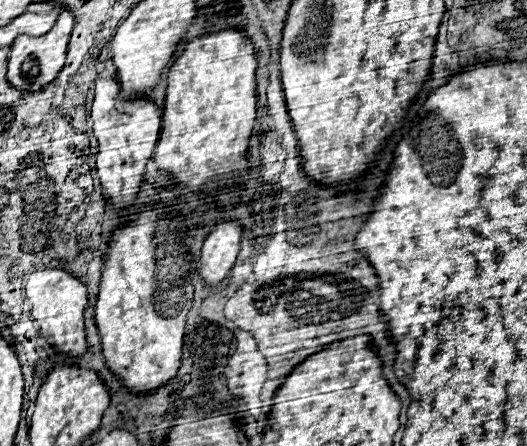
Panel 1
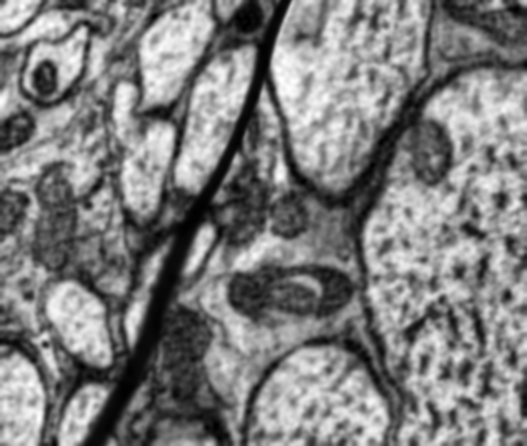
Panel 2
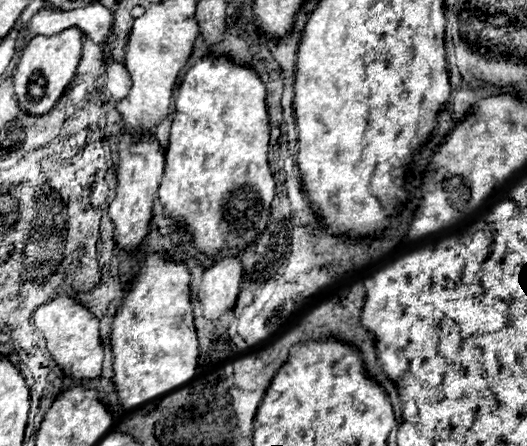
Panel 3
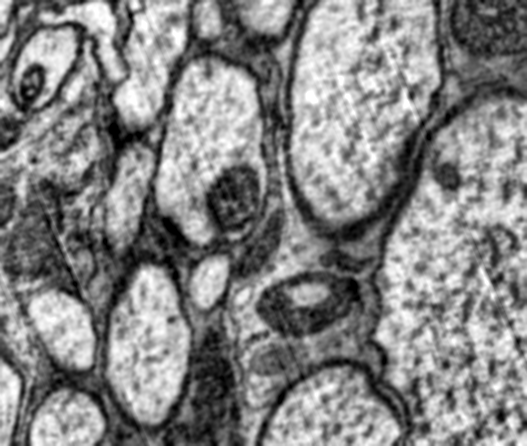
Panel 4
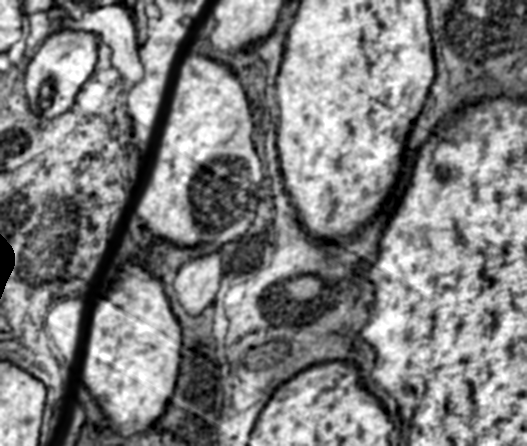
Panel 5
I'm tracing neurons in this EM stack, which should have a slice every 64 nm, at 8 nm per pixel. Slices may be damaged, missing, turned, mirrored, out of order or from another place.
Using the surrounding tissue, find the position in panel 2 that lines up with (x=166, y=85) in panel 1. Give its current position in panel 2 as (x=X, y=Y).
(x=187, y=94)

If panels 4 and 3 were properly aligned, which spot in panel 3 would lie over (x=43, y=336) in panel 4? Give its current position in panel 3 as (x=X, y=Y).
(x=51, y=348)

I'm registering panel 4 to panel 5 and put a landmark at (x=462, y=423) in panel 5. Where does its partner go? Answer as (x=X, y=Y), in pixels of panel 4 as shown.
(x=466, y=425)

